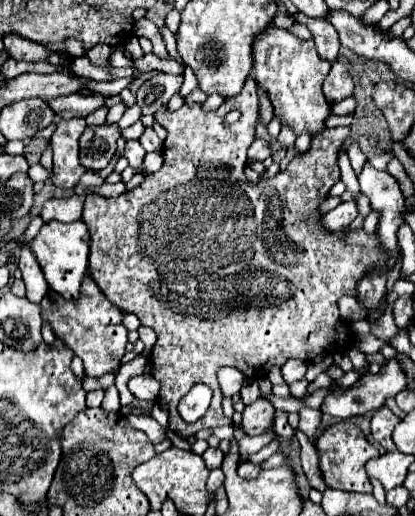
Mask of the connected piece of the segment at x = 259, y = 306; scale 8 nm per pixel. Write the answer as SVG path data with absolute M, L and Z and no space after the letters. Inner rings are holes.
M248 76L242 92L236 98L224 100L224 104L218 110L210 112L210 114L204 114L200 104L192 104L192 106L184 104L176 112L166 112L166 108L160 108L160 112L156 114L156 120L168 132L168 136L164 140L164 166L158 172L148 174L144 184L136 186L130 192L120 194L118 198L88 196L86 202L84 202L82 220L84 220L84 224L88 226L88 232L90 232L90 264L88 264L90 276L96 280L96 284L106 294L106 298L112 300L112 304L122 308L122 312L136 314L144 326L150 326L150 328L156 330L158 342L152 348L150 364L152 364L152 376L162 384L158 398L168 404L170 428L180 432L182 436L192 436L202 428L232 424L232 420L226 418L224 412L222 412L222 390L220 390L220 384L216 380L216 370L220 366L234 366L240 372L244 372L246 378L260 380L260 378L268 376L272 366L284 366L284 362L290 360L290 358L300 358L304 362L310 362L310 360L314 360L314 356L318 356L322 352L334 352L334 348L342 350L344 338L346 338L346 344L350 344L352 342L352 332L350 332L350 326L348 324L344 326L344 322L340 320L336 300L342 294L356 294L354 292L356 282L362 278L364 270L368 270L368 266L372 266L372 262L376 262L376 258L380 258L380 250L376 250L376 234L368 236L362 230L356 230L348 238L340 238L340 232L330 232L330 230L322 228L320 216L316 212L318 204L328 196L328 190L340 180L340 168L338 168L336 160L338 160L340 148L350 138L350 127L326 128L324 134L320 134L320 138L312 138L310 150L306 154L296 156L288 164L288 168L284 172L280 172L276 178L272 178L272 180L264 178L264 180L258 180L258 182L250 182L244 174L244 168L246 168L246 162L248 162L246 148L250 146L250 142L246 144L244 138L254 138L254 126L256 126L256 120L258 120L258 86L256 86L252 76ZM232 110L238 110L242 114L240 120L234 122L234 124L224 124L226 114L232 112ZM196 382L208 384L214 390L214 398L212 398L212 404L210 404L208 412L204 414L204 418L200 418L194 424L188 424L178 414L178 402Z

